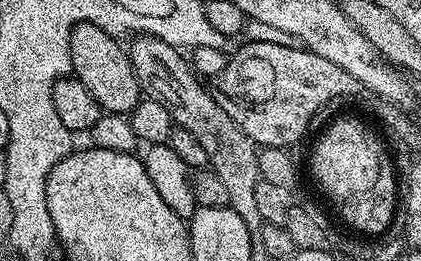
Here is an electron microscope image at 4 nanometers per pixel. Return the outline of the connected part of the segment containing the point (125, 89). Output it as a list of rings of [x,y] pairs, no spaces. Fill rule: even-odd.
[[[77,23],[70,37],[70,61],[72,75],[94,97],[101,112],[109,115],[131,116],[140,104],[142,92],[140,82],[134,73],[131,54],[117,36],[104,32],[93,23]]]

